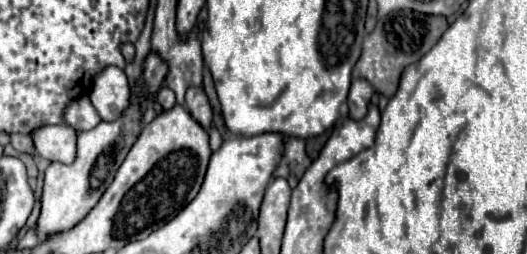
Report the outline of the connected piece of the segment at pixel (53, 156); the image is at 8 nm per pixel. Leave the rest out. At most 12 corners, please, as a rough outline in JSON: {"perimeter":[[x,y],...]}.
{"perimeter":[[45,125],[31,133],[37,155],[69,165],[77,131]]}

